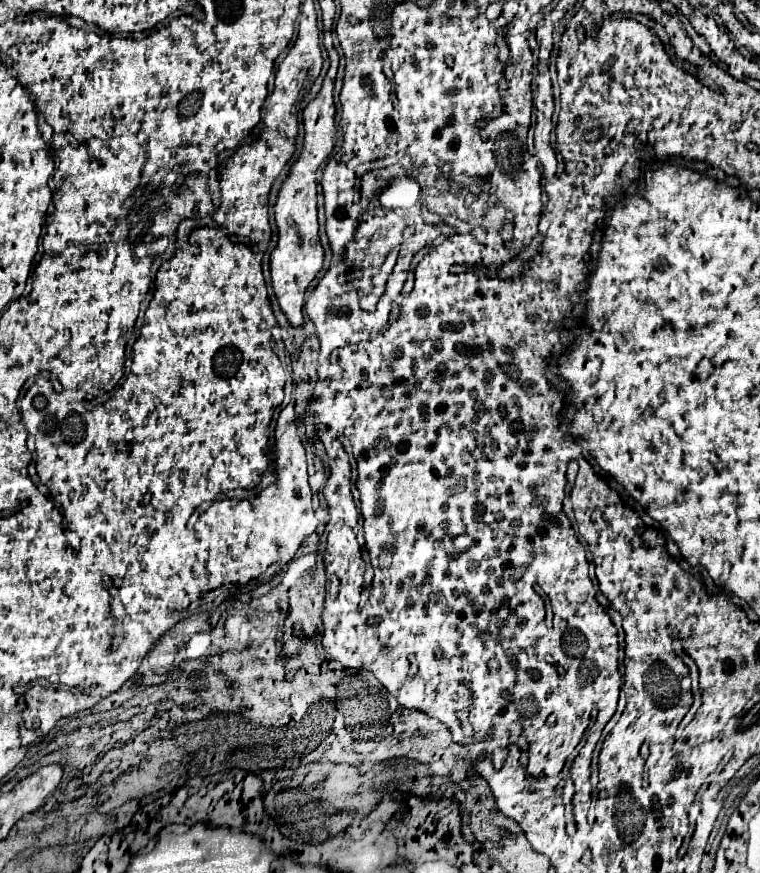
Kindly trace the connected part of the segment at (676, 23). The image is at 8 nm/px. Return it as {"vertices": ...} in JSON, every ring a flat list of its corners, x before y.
{"vertices":[[677,17,664,18,661,22,670,37,670,43,675,52,676,58,686,59,692,65,702,63,702,53,693,44,686,34,686,31]]}

